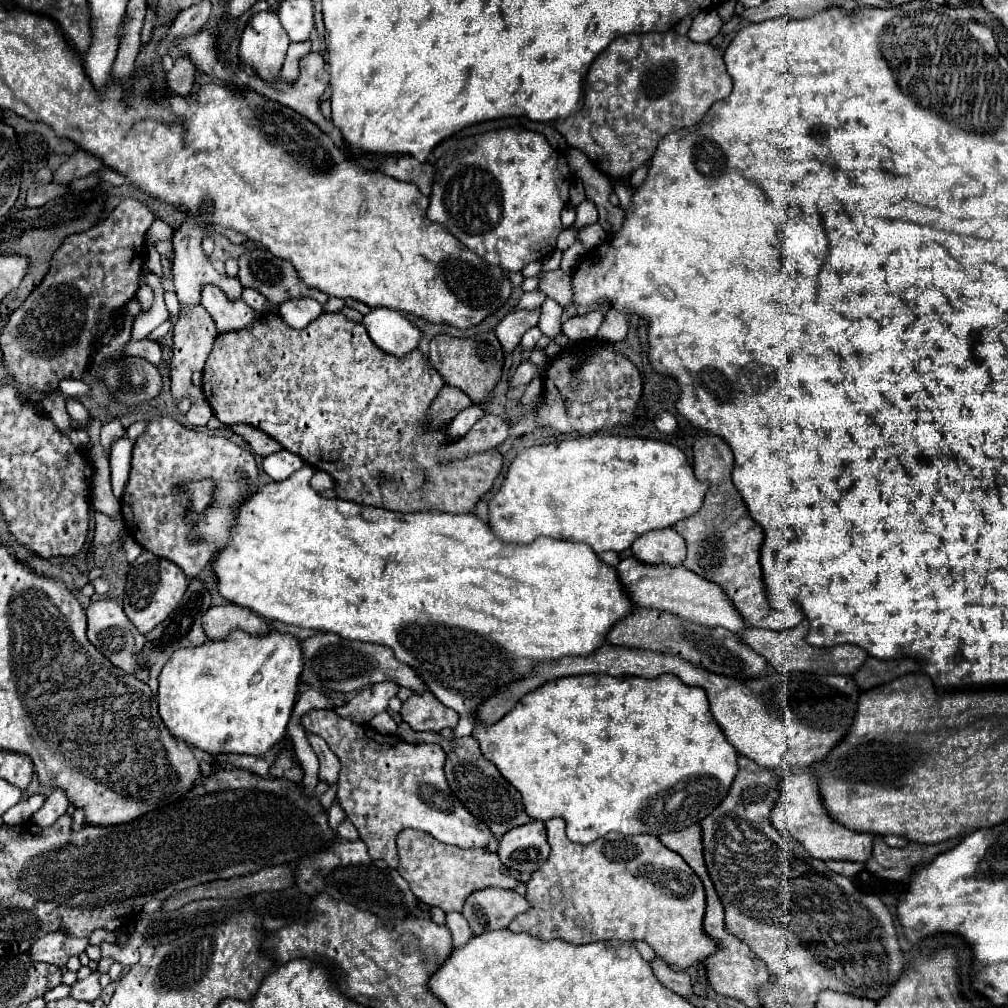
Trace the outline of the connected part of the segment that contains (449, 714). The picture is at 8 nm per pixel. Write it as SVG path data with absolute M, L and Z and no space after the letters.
M431 691L423 695L411 695L401 709L401 717L415 731L441 731L445 727L453 729L459 721L457 711L445 707Z

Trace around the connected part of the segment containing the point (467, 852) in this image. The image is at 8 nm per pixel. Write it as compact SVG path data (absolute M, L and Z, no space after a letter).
M405 829L397 835L397 849L399 849L397 871L409 883L415 897L421 899L425 905L441 907L445 913L461 911L467 895L473 891L479 891L485 887L513 889L517 881L525 883L529 879L527 873L517 873L507 869L499 861L497 853L491 853L487 849L453 847L433 839L431 835L425 835L413 829Z

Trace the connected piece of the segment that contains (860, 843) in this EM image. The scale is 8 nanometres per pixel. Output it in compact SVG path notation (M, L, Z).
M807 771L789 773L783 777L781 797L771 811L771 823L773 823L773 827L777 827L777 831L781 835L787 833L787 835L795 837L815 859L821 859L821 861L837 859L837 861L865 863L871 855L871 845L875 839L875 835L857 833L857 831L843 827L841 823L833 821L821 803L821 795L817 791L817 779L813 779L813 775Z

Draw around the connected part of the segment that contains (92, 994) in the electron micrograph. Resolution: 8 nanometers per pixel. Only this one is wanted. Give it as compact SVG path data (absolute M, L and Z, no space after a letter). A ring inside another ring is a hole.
M93 972L87 979L75 981L75 983L71 985L71 997L93 1003L93 1001L99 997L99 993L101 993L101 985L99 985L98 978L98 973Z

